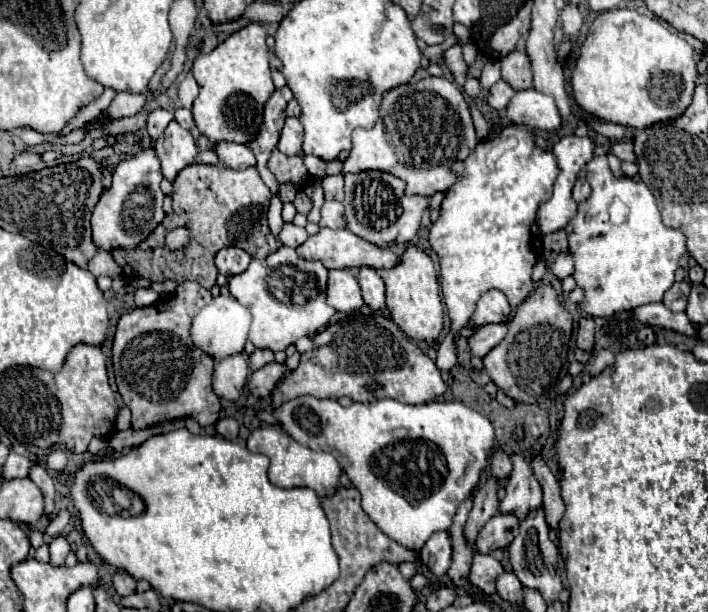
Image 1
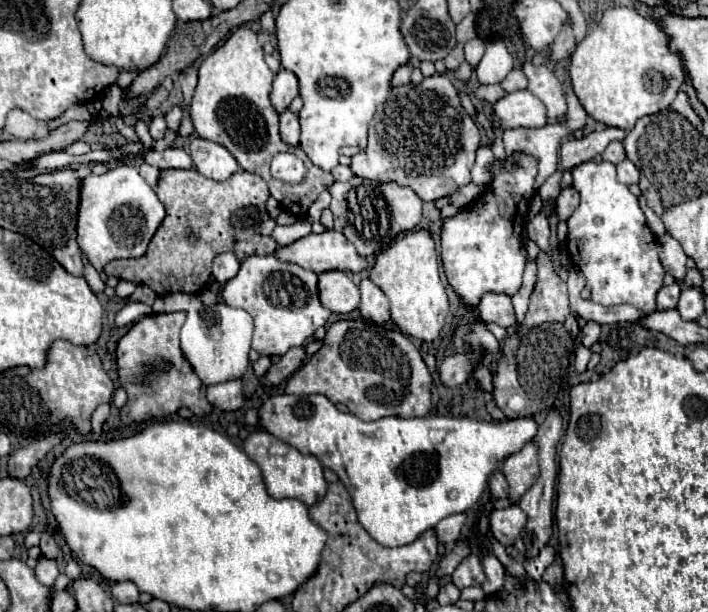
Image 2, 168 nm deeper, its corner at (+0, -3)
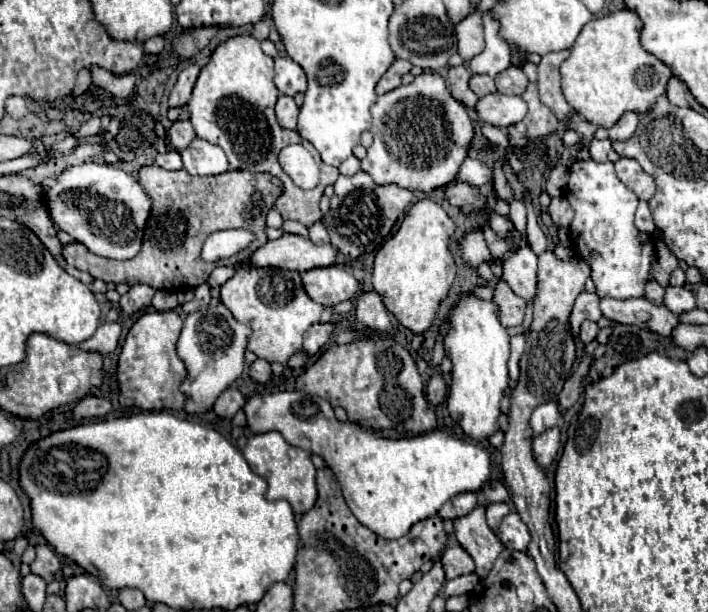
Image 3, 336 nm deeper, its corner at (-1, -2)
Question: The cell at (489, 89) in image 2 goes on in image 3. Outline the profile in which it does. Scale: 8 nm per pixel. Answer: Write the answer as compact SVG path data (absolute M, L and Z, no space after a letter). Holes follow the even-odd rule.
M474 74L474 76L470 78L470 88L472 88L472 92L476 92L478 96L486 96L486 94L496 92L494 78L490 78L490 76L480 76L480 74Z

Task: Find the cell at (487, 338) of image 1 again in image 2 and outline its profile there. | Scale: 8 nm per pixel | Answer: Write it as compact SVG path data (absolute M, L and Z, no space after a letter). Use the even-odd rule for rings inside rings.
M457 353L451 355L447 359L443 359L443 363L439 365L439 375L441 375L441 383L445 387L459 387L467 381L467 371L469 371L471 363L471 353Z

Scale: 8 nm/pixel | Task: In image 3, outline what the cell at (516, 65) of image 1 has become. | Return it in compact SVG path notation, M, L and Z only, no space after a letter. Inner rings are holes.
M510 66L508 70L504 70L504 74L496 76L498 92L508 94L508 96L522 94L526 90L526 84L528 84L528 78L524 76L522 68L516 68L516 66Z

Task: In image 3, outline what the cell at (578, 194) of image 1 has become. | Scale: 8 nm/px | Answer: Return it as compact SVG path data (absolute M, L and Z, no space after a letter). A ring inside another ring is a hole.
M558 196L558 198L552 198L550 216L552 216L552 222L556 226L570 226L570 222L574 218L574 210L564 196Z

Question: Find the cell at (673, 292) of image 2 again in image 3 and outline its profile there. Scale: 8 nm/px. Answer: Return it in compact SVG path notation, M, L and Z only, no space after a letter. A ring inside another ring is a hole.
M656 280L648 282L648 286L646 286L646 298L648 298L650 302L656 302L658 306L664 302L664 292L666 292L666 288L660 286Z

